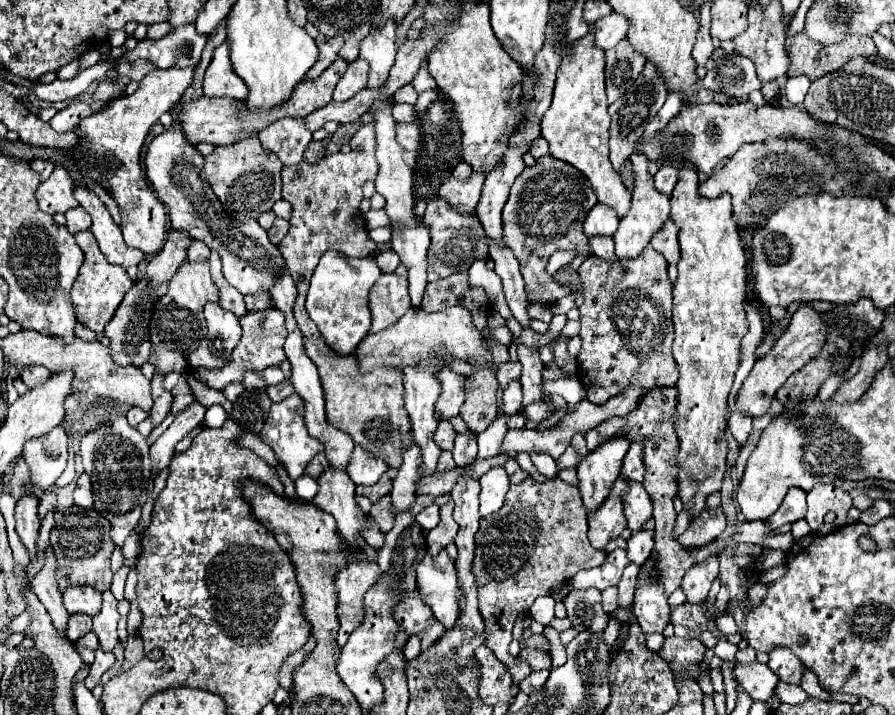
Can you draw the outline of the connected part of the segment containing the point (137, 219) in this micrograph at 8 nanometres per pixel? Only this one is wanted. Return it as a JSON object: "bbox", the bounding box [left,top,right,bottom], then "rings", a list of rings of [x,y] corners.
{"bbox":[70,67,196,255],"rings":[[[196,67],[154,69],[140,81],[136,93],[114,99],[100,113],[82,119],[82,123],[76,127],[78,145],[70,151],[70,157],[78,173],[82,177],[94,179],[94,183],[98,183],[118,203],[122,217],[120,227],[126,245],[140,249],[146,255],[154,255],[164,247],[164,241],[168,237],[168,219],[166,207],[160,203],[160,199],[144,179],[140,167],[140,149],[158,117],[172,111],[182,93],[190,87],[194,69]]]}

